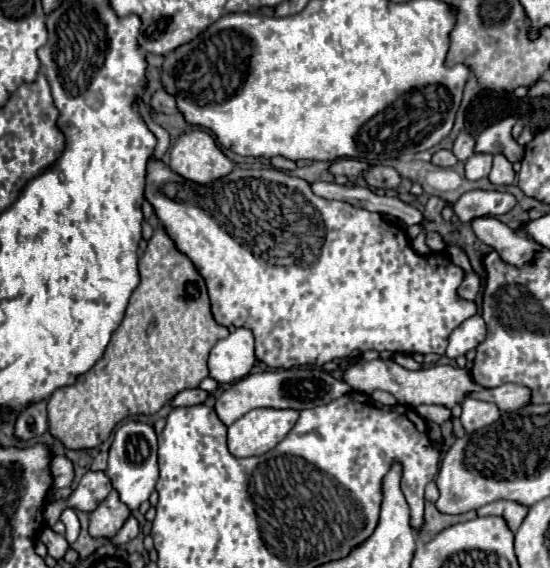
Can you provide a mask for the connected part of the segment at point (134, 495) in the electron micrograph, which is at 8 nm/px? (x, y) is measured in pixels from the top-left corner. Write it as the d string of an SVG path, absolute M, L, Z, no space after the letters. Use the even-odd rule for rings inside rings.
M128 422L116 430L114 442L110 446L106 476L110 478L114 490L120 494L120 500L130 510L138 510L140 504L150 498L158 480L158 444L152 426L144 422Z

